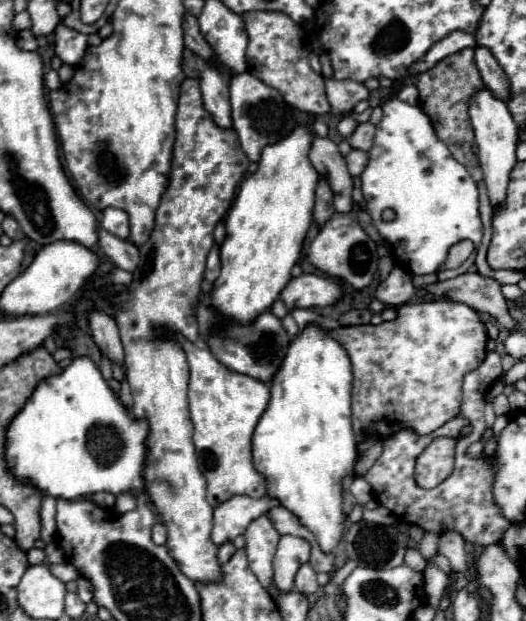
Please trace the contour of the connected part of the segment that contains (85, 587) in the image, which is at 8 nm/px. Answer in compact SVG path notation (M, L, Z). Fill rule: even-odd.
M78 576L76 578L76 586L78 586L78 596L82 602L90 602L92 600L92 584L84 578L84 576Z

